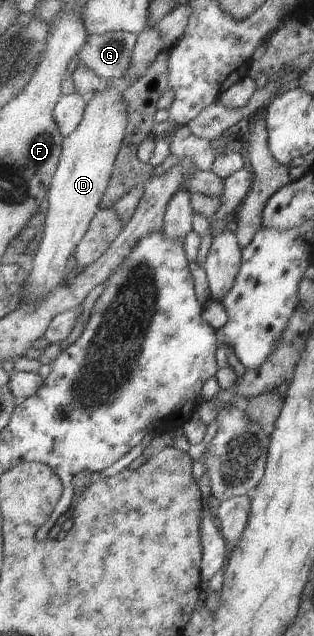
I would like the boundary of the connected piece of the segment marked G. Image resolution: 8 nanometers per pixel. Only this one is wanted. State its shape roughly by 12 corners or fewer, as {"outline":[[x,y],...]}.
{"outline":[[135,32],[88,35],[80,63],[102,79],[125,77]]}

